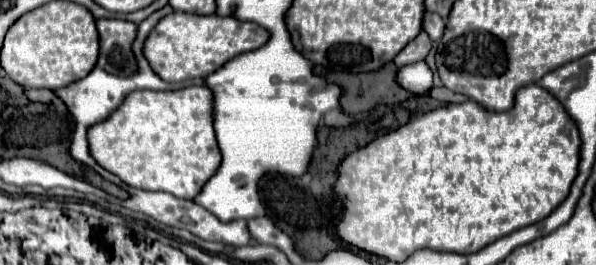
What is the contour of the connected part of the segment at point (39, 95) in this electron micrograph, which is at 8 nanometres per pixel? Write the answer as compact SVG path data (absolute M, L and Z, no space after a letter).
M27 89L25 93L29 95L31 101L39 101L39 103L51 103L53 99L57 99L55 93L49 89Z

